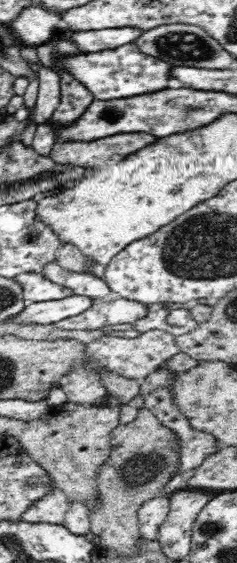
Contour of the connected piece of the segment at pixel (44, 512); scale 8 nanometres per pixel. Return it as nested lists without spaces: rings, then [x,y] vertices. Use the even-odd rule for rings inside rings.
[[[59,488],[49,490],[43,497],[37,498],[21,516],[21,521],[29,523],[52,523],[62,525],[65,513],[69,509],[69,498]]]

